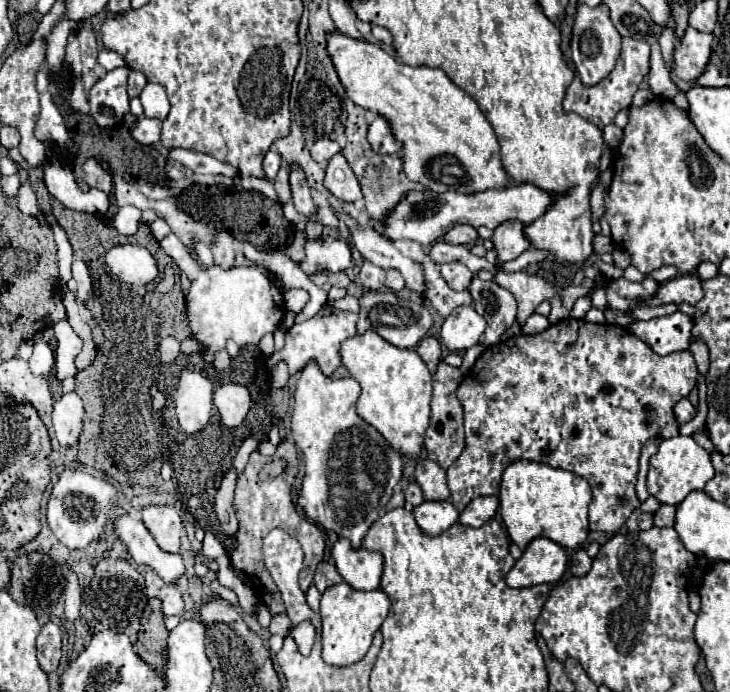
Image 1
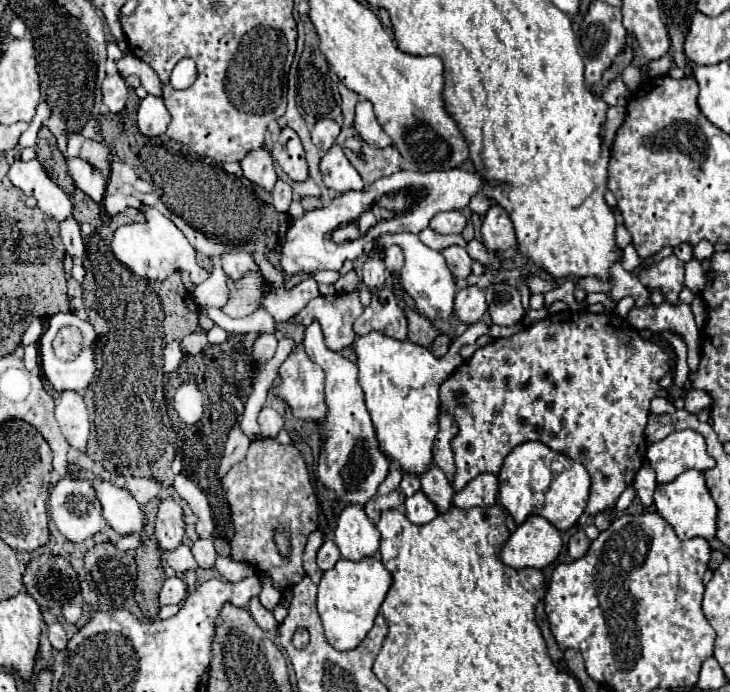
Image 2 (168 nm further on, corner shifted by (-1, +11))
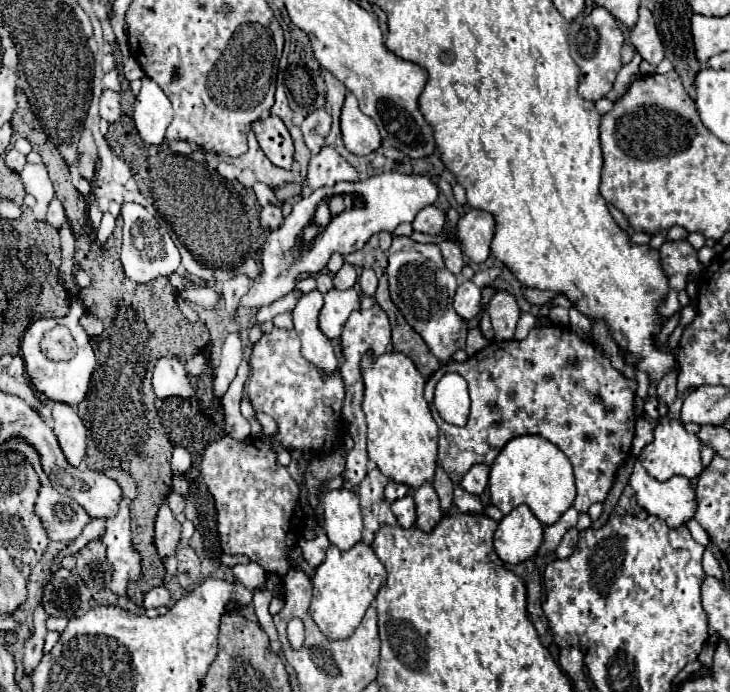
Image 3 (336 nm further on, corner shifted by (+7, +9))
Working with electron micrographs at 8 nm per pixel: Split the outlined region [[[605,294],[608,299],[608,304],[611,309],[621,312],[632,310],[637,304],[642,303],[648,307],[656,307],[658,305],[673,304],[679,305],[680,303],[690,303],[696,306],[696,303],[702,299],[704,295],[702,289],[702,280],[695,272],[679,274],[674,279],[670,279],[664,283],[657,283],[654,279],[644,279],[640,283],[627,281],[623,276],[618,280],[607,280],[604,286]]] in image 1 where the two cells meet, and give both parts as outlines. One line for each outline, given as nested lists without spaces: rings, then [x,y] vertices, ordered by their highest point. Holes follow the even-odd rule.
[[[695,272],[679,274],[674,279],[670,279],[659,284],[659,291],[650,301],[642,301],[643,305],[648,307],[656,307],[658,305],[680,303],[690,303],[696,306],[696,303],[702,299],[704,295],[702,289],[702,280]]]
[[[623,276],[618,280],[607,280],[604,288],[609,307],[627,312],[642,301],[650,301],[655,296],[656,291],[659,291],[659,283],[652,278],[636,283],[627,281]]]

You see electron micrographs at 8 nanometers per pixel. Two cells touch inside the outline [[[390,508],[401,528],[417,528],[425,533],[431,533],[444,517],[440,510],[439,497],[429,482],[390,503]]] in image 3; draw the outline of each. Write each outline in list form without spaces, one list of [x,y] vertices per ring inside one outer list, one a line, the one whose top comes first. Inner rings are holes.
[[[425,482],[421,487],[412,490],[412,494],[417,514],[414,528],[431,533],[444,517],[440,510],[439,497],[437,497],[432,483],[429,482]]]
[[[412,490],[409,491],[407,496],[390,503],[390,508],[391,511],[393,511],[393,515],[397,519],[397,525],[405,529],[415,527],[417,514]]]

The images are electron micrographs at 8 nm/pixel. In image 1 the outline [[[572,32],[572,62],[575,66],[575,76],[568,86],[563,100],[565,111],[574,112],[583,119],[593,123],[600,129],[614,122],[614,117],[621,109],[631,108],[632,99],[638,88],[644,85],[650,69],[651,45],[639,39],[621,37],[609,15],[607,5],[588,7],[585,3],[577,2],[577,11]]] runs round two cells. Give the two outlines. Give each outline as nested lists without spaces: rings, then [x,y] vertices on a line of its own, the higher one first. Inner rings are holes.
[[[577,2],[577,11],[572,32],[572,62],[577,76],[584,85],[594,86],[612,72],[621,53],[621,37],[609,15],[607,5],[588,7],[585,3]]]
[[[623,38],[621,53],[612,72],[594,86],[581,83],[580,76],[575,76],[568,86],[563,100],[565,111],[574,112],[600,129],[614,122],[614,117],[621,109],[631,108],[632,99],[638,88],[644,85],[650,69],[651,45],[639,39]]]

